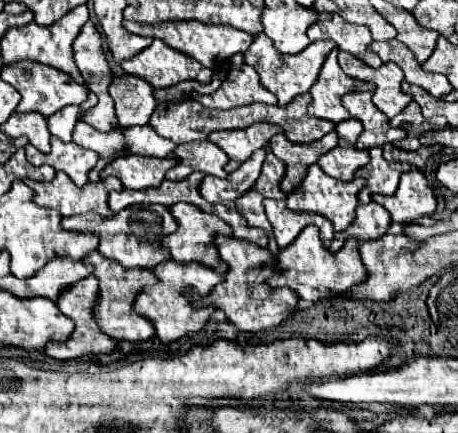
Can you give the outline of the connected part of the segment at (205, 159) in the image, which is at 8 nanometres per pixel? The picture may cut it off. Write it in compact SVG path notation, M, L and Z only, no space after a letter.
M199 141L199 143L185 143L175 149L175 155L179 157L179 163L167 173L167 179L171 181L183 181L189 173L201 171L215 177L227 177L223 167L227 165L229 157L213 145L211 141Z

